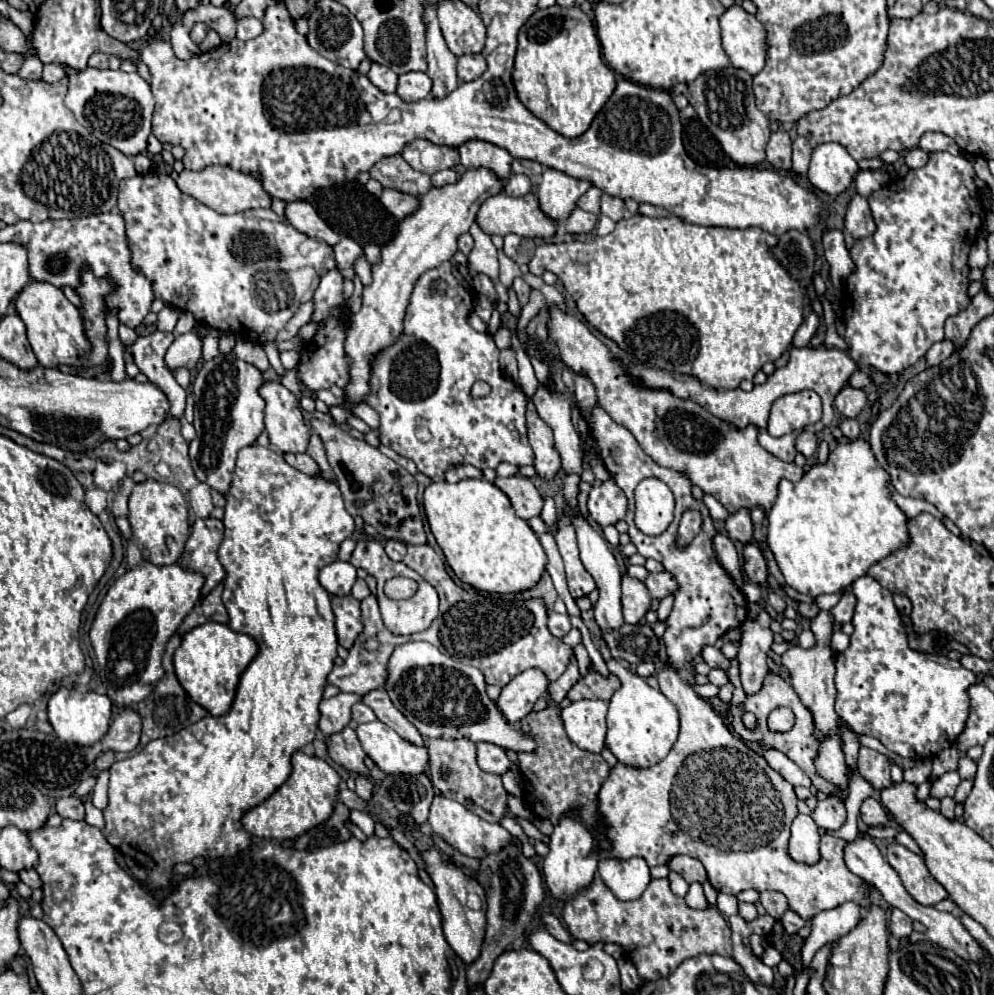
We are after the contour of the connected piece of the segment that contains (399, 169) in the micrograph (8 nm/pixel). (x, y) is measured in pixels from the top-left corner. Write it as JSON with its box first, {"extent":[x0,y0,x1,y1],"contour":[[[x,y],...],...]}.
{"extent":[370,154,432,196],"contour":[[[400,154],[382,158],[370,168],[370,176],[378,180],[384,188],[396,188],[408,194],[422,196],[432,188],[430,176],[414,170]]]}

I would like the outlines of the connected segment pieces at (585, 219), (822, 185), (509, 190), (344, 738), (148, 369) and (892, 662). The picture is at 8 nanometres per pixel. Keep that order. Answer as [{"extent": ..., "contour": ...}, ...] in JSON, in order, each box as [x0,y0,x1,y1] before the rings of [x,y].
[{"extent":[566,208,598,234],"contour":[[[576,208],[576,210],[570,214],[568,222],[566,222],[566,230],[568,230],[570,234],[592,232],[592,228],[596,226],[596,222],[598,222],[596,214],[590,214],[590,212],[584,212],[582,208]]]},{"extent":[808,142,858,190],"contour":[[[828,142],[814,148],[808,178],[818,190],[846,190],[858,170],[856,160],[844,146]]]},{"extent":[504,174,532,196],"contour":[[[512,174],[508,178],[508,184],[504,186],[504,192],[508,196],[524,196],[524,194],[530,192],[530,188],[532,188],[532,184],[530,184],[528,176],[524,176],[524,174]]]},{"extent":[328,726,370,776],"contour":[[[350,726],[338,734],[332,734],[328,738],[328,746],[330,746],[330,756],[340,766],[346,766],[346,770],[350,770],[350,772],[360,772],[360,774],[370,776],[368,768],[364,766],[366,754],[358,742],[356,732]]]},{"extent":[126,330,186,418],"contour":[[[156,330],[148,336],[138,338],[132,346],[126,346],[126,350],[134,354],[134,362],[140,368],[140,372],[146,374],[148,380],[154,382],[168,396],[170,416],[182,418],[186,408],[186,392],[164,366],[164,354],[172,342],[174,342],[172,332]]]},{"extent":[836,576,976,760],"contour":[[[862,576],[852,584],[856,596],[854,632],[848,650],[836,654],[836,712],[854,732],[878,738],[890,752],[910,760],[932,760],[940,750],[954,746],[966,726],[970,712],[968,688],[976,684],[976,674],[960,662],[936,654],[918,654],[908,648],[902,618],[894,606],[892,592],[880,586],[872,576]]]}]

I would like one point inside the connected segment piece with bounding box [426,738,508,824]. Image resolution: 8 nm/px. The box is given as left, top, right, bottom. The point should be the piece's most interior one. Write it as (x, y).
(454, 771)

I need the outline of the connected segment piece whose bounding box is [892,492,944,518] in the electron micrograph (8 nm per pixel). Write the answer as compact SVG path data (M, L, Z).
M894 492L894 496L892 496L894 500L896 500L896 504L904 510L904 514L908 516L908 518L914 518L916 514L920 514L920 512L930 512L930 514L934 514L936 518L944 518L944 514L942 512L938 512L930 502L926 502L926 500L916 500L916 498L906 498L906 496L900 496L898 492Z

